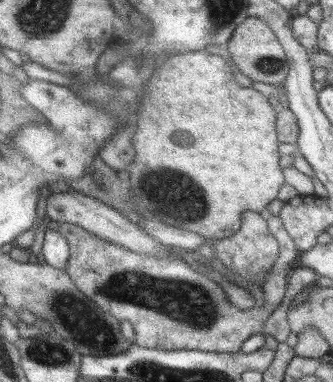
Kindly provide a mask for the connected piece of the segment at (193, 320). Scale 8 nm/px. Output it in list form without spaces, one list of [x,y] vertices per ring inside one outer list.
[[[262,211],[261,216],[266,220],[269,232],[278,242],[279,255],[272,265],[270,275],[261,285],[263,305],[260,307],[252,306],[245,310],[232,305],[223,289],[214,280],[205,277],[196,271],[195,267],[188,265],[178,257],[152,258],[136,254],[134,251],[128,251],[115,243],[100,239],[72,223],[60,222],[53,225],[53,228],[64,236],[69,245],[69,259],[66,263],[65,273],[74,282],[74,285],[100,309],[107,311],[118,321],[128,321],[132,325],[134,332],[132,343],[161,350],[187,349],[236,353],[240,351],[242,342],[249,335],[260,334],[264,321],[273,309],[276,309],[281,303],[284,291],[286,291],[288,275],[292,272],[292,261],[296,261],[296,257],[300,253],[282,227],[279,216],[273,215],[269,211]]]

